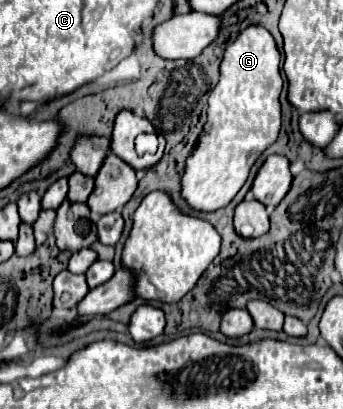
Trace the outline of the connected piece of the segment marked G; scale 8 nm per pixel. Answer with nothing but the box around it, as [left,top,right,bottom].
[180,24,280,212]

